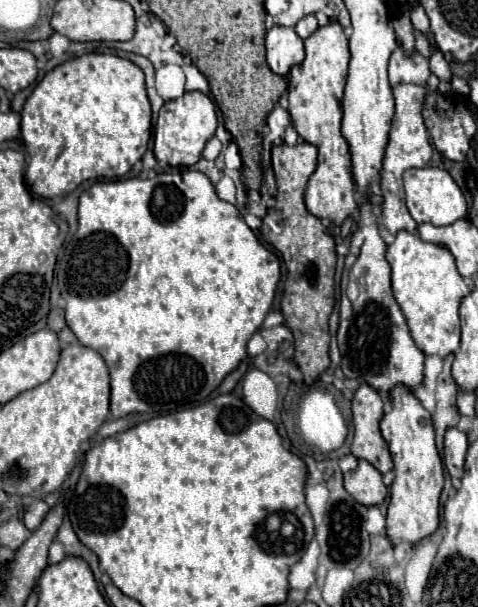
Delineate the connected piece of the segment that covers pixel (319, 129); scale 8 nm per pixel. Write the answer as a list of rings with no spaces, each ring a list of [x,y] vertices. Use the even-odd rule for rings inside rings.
[[[329,21],[305,39],[305,59],[289,71],[289,115],[299,137],[319,151],[319,165],[311,175],[305,189],[307,209],[319,217],[341,225],[349,215],[357,211],[349,143],[341,135],[341,101],[347,81],[349,45],[343,27],[337,21]]]

